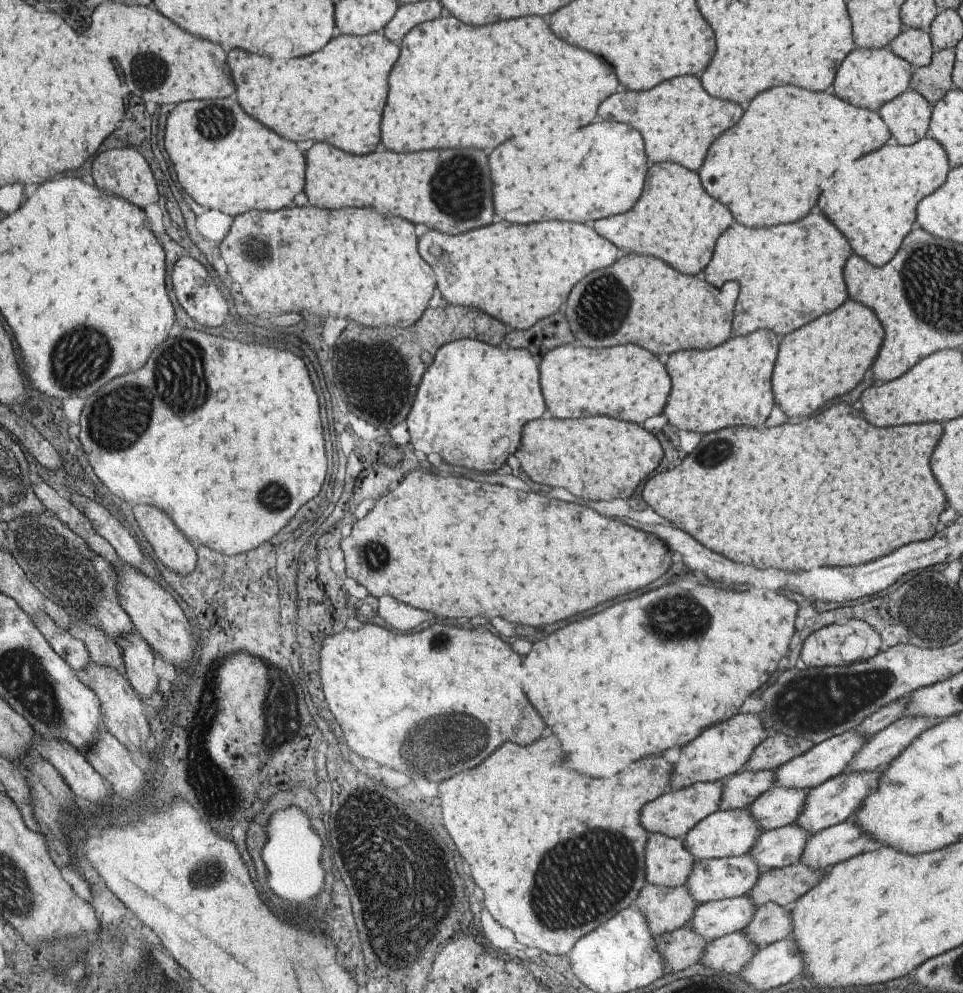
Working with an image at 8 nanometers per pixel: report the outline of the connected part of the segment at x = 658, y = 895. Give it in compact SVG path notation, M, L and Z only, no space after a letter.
M647 882L636 898L634 909L646 916L650 932L657 938L689 925L698 905L686 886L670 888Z

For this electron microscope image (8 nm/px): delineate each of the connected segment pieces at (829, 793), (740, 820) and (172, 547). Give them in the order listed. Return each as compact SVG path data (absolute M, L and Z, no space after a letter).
M882 768L872 770L872 772L848 772L841 773L835 778L825 781L823 784L810 789L806 796L806 804L798 816L795 824L802 826L806 832L814 835L826 828L848 821L860 810L860 804L878 790Z
M722 810L708 816L694 827L684 838L683 844L694 854L696 861L705 859L720 859L727 857L743 856L754 848L754 842L760 838L762 830L756 824L750 810Z
M133 505L131 510L144 538L164 566L180 576L186 576L196 568L196 552L192 544L162 509Z

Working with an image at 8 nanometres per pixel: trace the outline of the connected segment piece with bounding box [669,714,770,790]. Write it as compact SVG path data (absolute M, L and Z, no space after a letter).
M738 714L708 728L697 739L682 747L680 758L674 764L673 775L670 776L669 790L679 790L697 783L716 782L737 775L744 770L750 756L754 754L754 748L762 744L769 735L759 714Z

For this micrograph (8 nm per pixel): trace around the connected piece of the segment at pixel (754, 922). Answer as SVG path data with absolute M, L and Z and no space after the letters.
M772 902L758 906L743 932L759 948L785 940L792 935L792 912Z

